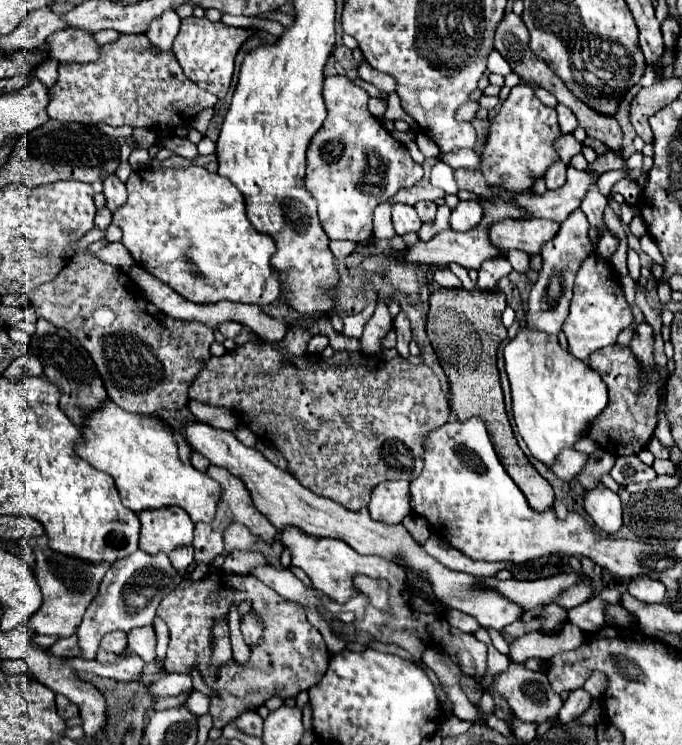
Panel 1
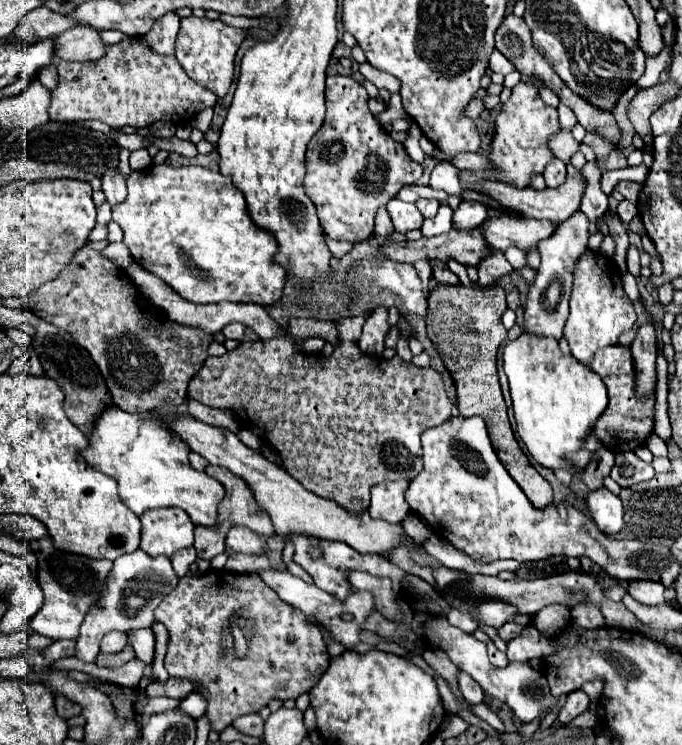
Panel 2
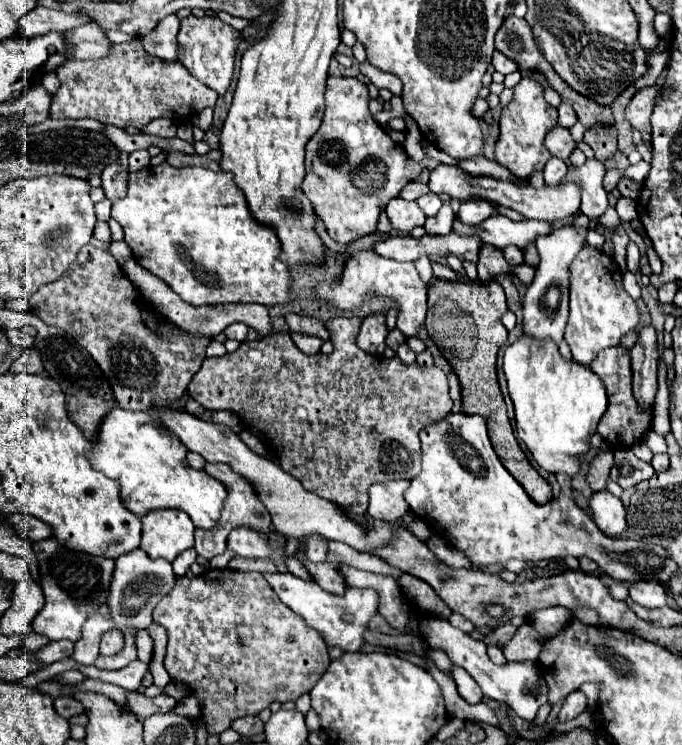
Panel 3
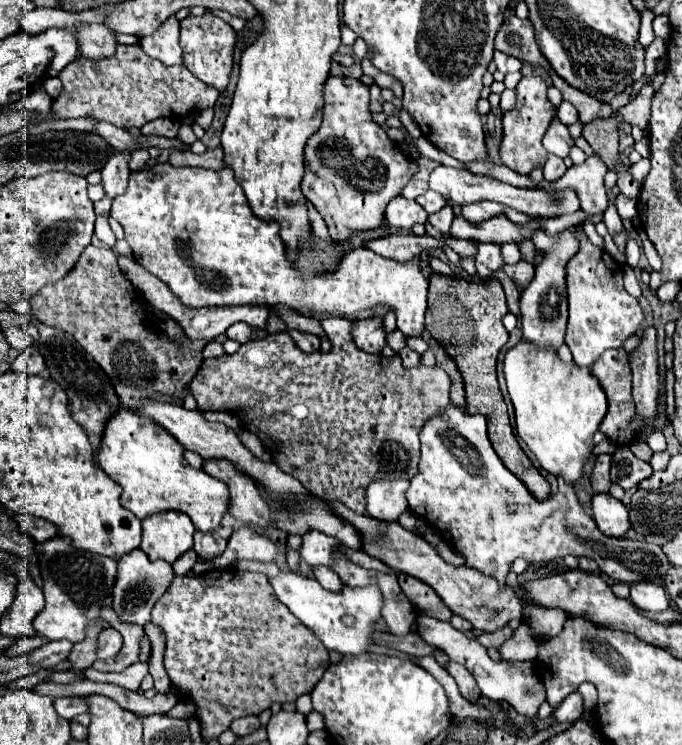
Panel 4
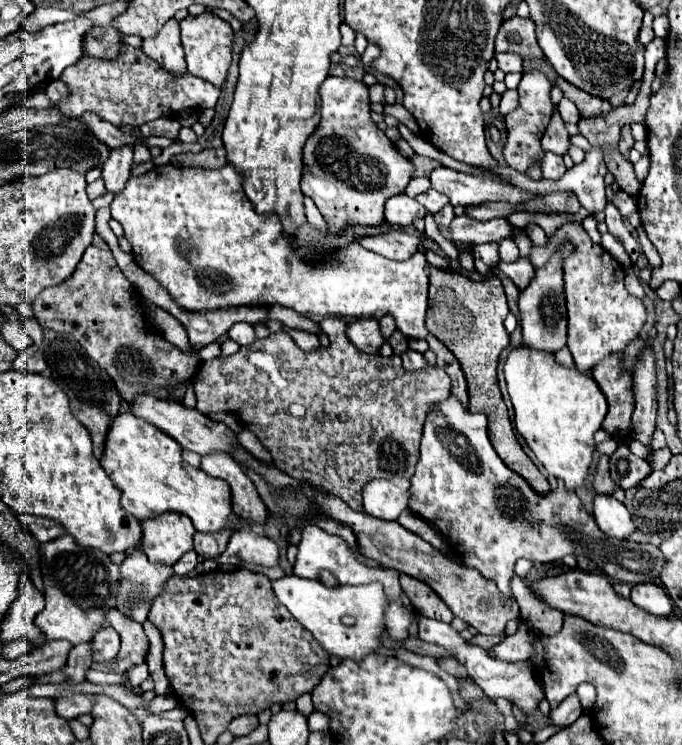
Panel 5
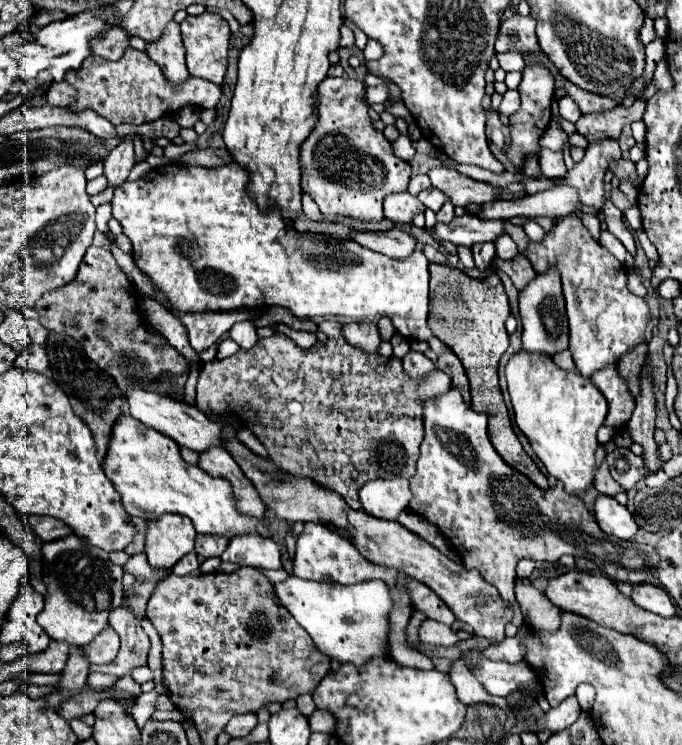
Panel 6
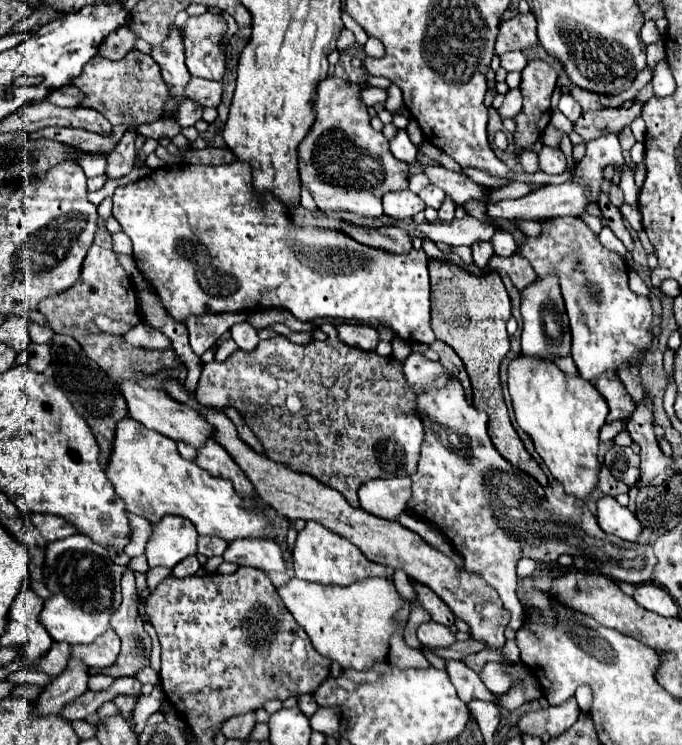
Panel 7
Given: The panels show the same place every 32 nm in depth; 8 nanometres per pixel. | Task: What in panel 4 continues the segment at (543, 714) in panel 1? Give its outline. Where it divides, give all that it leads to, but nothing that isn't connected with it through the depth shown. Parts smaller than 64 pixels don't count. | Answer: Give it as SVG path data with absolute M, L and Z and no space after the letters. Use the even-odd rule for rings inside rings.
M430 616L420 618L420 636L430 646L444 650L450 656L450 660L466 666L466 670L478 682L482 696L486 696L490 700L504 700L518 714L522 714L526 718L534 718L538 714L540 704L546 702L546 688L536 672L534 662L494 662L494 660L490 660L490 656L486 654L486 648L480 642L464 636L464 632L452 628L450 622L442 622L442 620L436 620Z

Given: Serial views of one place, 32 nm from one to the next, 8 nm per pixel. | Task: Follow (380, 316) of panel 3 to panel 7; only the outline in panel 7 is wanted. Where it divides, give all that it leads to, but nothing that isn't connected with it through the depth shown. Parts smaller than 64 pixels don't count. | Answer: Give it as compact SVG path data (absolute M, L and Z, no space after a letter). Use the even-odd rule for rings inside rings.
M336 324L342 342L366 352L374 352L378 346L378 330L368 324Z

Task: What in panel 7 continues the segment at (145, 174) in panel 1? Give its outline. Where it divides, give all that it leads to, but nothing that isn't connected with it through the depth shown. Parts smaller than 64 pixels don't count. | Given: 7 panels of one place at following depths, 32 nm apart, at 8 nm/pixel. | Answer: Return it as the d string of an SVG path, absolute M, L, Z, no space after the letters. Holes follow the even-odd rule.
M232 162L232 164L222 164L222 166L192 166L192 164L162 166L162 168L152 170L148 176L136 180L136 182L116 188L114 198L112 198L112 202L114 202L112 216L120 222L122 230L132 240L134 262L136 262L138 270L144 274L144 278L150 282L154 292L158 292L158 296L170 316L184 322L186 316L196 316L196 314L206 314L206 312L222 314L222 312L236 312L236 310L250 312L250 310L264 310L264 308L284 308L302 322L314 322L316 318L322 318L322 320L336 318L336 320L346 320L346 322L378 324L378 322L386 320L392 326L394 334L410 344L412 342L432 344L436 340L436 336L430 328L430 278L428 278L428 258L426 258L424 250L414 248L406 256L392 256L388 252L368 248L342 232L320 230L320 228L310 228L310 226L298 228L294 224L292 216L288 216L284 212L284 206L280 204L280 200L266 194L264 204L262 204L262 200L256 198L252 192L254 192L252 190L252 172L250 172L248 164L242 164L242 162Z

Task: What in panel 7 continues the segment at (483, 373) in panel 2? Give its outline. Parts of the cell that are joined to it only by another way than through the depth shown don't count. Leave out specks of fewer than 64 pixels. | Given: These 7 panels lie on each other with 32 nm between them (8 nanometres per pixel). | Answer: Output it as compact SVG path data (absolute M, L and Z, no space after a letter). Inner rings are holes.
M430 260L430 292L432 292L432 296L430 296L432 330L434 330L436 338L446 342L450 348L454 348L454 352L464 362L466 372L472 382L474 408L484 410L490 416L488 434L492 438L492 444L510 464L514 464L516 468L520 468L526 474L532 474L532 478L536 478L538 484L546 486L548 484L546 474L542 472L538 462L534 462L534 458L526 452L526 448L522 446L522 442L510 422L508 408L506 408L504 396L502 396L500 378L498 378L500 362L510 350L506 322L512 312L510 298L502 284L502 278L498 276L498 272L490 272L488 276L474 276L474 274L458 268L456 264Z

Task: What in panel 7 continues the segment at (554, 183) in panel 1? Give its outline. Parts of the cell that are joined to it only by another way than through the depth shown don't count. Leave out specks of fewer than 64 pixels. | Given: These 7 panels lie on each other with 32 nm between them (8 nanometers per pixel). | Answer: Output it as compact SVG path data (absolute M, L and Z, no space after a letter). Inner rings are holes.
M544 146L538 156L540 156L540 170L542 172L546 172L546 174L562 174L566 170L566 158L564 158L562 150Z

